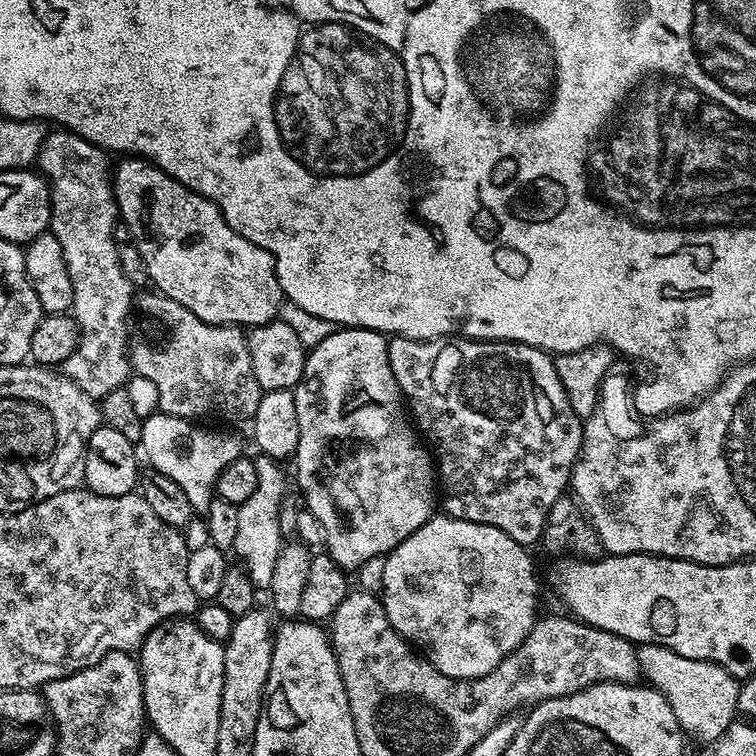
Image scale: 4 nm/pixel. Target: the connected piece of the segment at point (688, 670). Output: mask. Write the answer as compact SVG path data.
M641 644L636 650L636 660L641 673L649 676L651 687L656 688L670 702L674 718L678 718L685 733L701 736L704 742L711 742L726 731L736 717L736 703L740 693L737 677L730 675L720 664L708 660L682 658L674 650L660 644Z

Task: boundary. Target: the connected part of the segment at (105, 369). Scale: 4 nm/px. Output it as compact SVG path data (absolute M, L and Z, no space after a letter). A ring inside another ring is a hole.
M52 130L47 133L40 147L38 171L48 182L52 192L52 223L50 230L62 246L62 258L66 258L66 270L70 270L70 284L74 286L74 302L71 315L76 317L80 327L78 350L66 358L62 366L64 375L93 400L99 401L110 390L125 387L130 376L130 320L128 315L134 312L134 285L126 274L122 274L122 262L118 262L116 249L116 229L118 213L116 210L116 192L112 188L113 165L108 165L109 153L97 148L88 140L76 136L67 130Z

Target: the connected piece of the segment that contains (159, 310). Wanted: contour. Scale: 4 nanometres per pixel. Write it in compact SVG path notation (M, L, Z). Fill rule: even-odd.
M151 294L152 296L144 296L141 298L139 297L138 300L138 316L140 312L140 321L135 321L134 324L134 372L136 372L140 376L145 376L146 379L149 380L150 383L156 387L156 400L158 403L159 411L165 412L166 414L170 414L171 416L183 416L184 419L195 421L197 418L204 418L200 416L217 416L220 420L244 420L244 422L251 421L253 414L256 413L258 410L258 402L260 401L260 397L262 395L262 389L258 386L258 378L254 378L254 366L250 366L250 350L248 349L248 338L245 332L245 329L240 326L233 326L230 324L207 324L206 322L202 322L202 318L198 318L194 314L190 314L190 310L186 310L186 306L182 306L178 302L174 302L168 296L162 296L159 294Z

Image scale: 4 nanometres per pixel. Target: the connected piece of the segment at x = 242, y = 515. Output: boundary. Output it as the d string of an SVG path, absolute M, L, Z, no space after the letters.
M260 454L255 457L256 469L258 470L258 487L254 494L246 498L244 504L239 505L238 534L234 537L235 555L240 555L239 563L248 571L257 589L264 590L269 587L274 573L274 564L278 560L282 547L278 514L279 503L285 500L284 472L277 461Z

